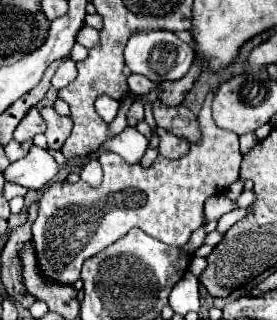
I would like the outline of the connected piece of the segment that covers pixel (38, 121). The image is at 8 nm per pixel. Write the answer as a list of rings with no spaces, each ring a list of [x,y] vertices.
[[[34,106],[26,112],[26,116],[20,120],[18,124],[18,142],[26,142],[26,140],[32,140],[36,134],[44,132],[46,130],[46,122],[44,118],[40,116],[40,110]]]

